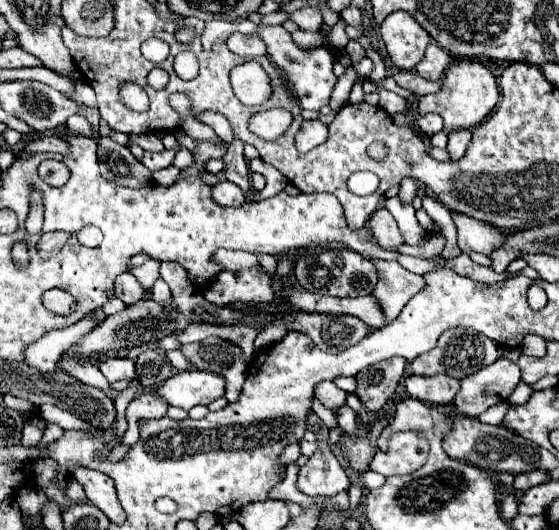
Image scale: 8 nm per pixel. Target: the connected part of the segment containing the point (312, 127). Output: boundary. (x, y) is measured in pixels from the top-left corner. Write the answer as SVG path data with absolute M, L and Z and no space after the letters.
M302 121L300 131L296 133L296 149L306 153L324 143L326 137L328 137L328 125L320 121Z

